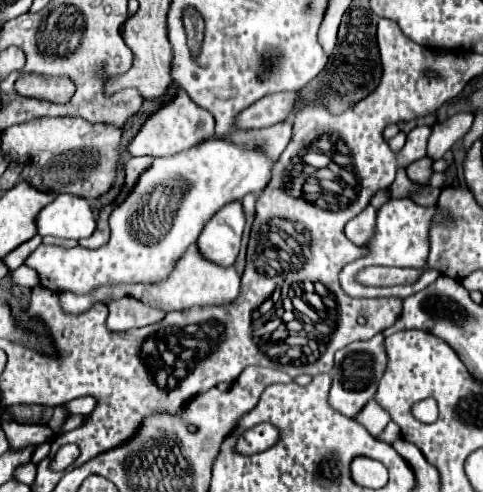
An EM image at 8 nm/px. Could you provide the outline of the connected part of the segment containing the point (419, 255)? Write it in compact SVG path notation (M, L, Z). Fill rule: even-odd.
M389 199L379 211L377 211L377 225L375 225L375 231L373 231L373 237L365 243L365 247L369 249L369 253L349 265L343 267L343 271L339 273L339 283L343 287L343 291L351 297L399 297L399 299L405 299L413 293L419 293L423 291L425 287L429 287L437 277L439 273L437 271L431 271L427 269L425 261L427 261L427 255L429 255L429 229L433 225L443 225L447 219L447 211L437 205L433 207L423 207L423 205L417 205L413 201L401 201L401 199ZM369 265L387 265L387 267L419 267L419 269L425 269L423 275L419 277L417 283L413 285L407 285L405 289L379 289L379 287L363 287L363 285L357 285L355 283L355 275L359 269L363 267L369 267Z

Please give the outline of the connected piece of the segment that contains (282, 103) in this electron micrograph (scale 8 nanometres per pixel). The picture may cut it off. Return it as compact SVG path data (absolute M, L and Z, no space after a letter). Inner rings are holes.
M297 93L267 95L257 103L253 103L251 107L247 107L245 111L241 111L235 119L235 125L243 131L249 131L249 129L271 127L279 121L285 121L295 107L295 99L297 99Z

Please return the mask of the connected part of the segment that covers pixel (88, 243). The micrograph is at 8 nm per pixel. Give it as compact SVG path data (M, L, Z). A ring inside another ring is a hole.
M123 193L121 197L117 197L117 201L115 201L113 205L107 205L107 207L101 209L101 215L99 215L99 221L97 221L97 231L95 231L89 239L79 239L79 245L81 245L81 247L87 247L87 249L99 249L99 247L103 247L103 245L109 241L111 231L109 231L109 223L107 223L107 219L109 219L111 211L117 207L117 203L121 203L123 197L125 197L125 193Z

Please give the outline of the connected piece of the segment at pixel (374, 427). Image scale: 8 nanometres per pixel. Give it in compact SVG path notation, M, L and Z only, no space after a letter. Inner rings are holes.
M369 401L369 403L365 405L365 411L361 411L361 415L357 415L355 419L357 419L373 437L379 437L379 435L385 431L387 423L391 421L391 415L389 415L385 409L381 409L377 401Z

